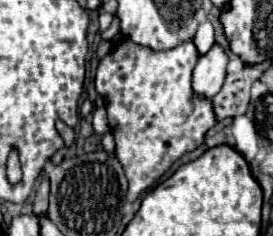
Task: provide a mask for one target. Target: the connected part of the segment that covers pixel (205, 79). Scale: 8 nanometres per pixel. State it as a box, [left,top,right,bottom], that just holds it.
[192,43,228,99]

